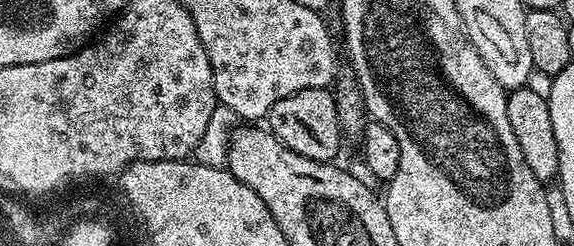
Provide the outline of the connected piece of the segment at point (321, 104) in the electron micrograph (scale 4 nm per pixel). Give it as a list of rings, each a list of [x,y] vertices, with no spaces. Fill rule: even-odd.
[[[325,87],[301,89],[301,93],[281,97],[281,101],[269,109],[265,123],[290,151],[322,163],[330,163],[336,158],[334,155],[339,151],[339,142],[345,139],[334,94]]]

